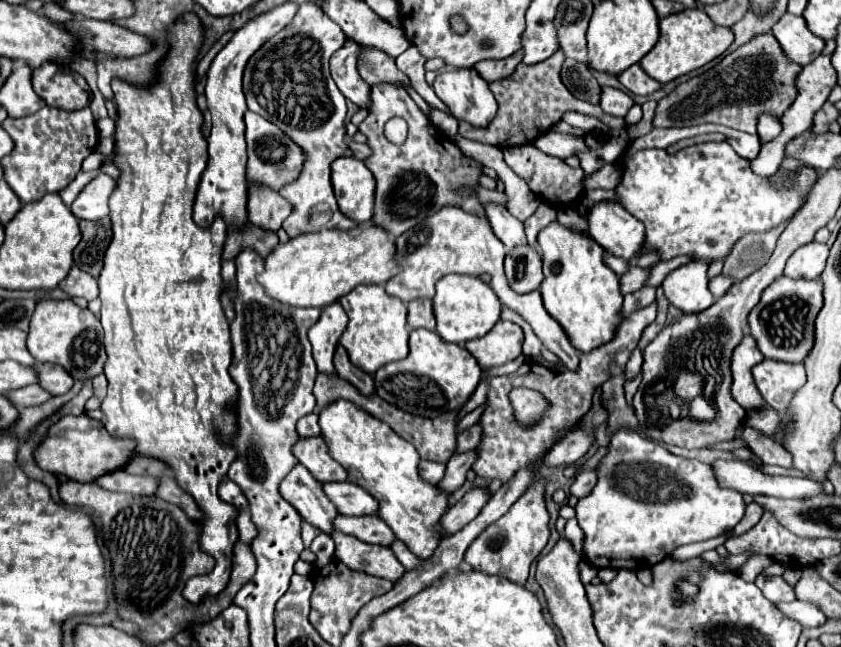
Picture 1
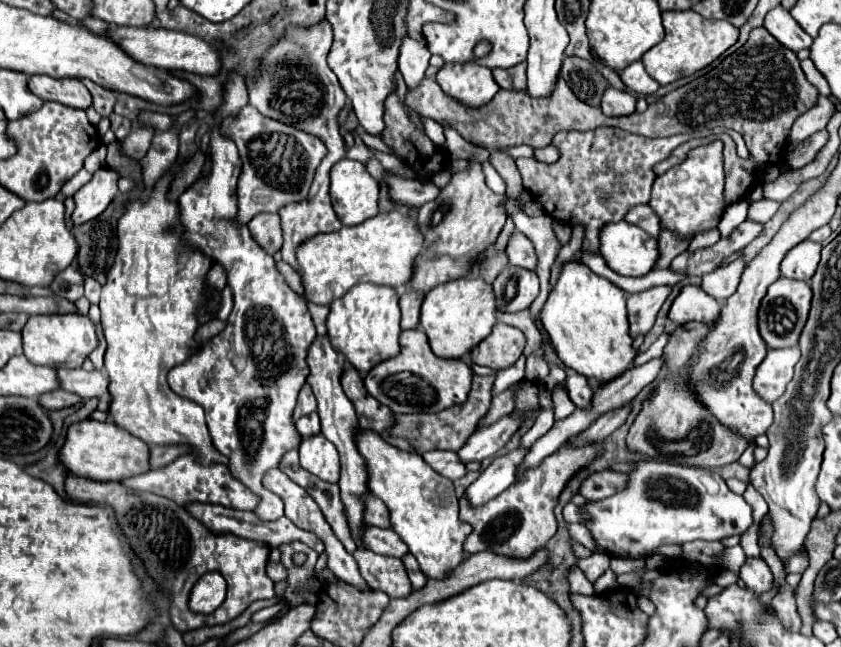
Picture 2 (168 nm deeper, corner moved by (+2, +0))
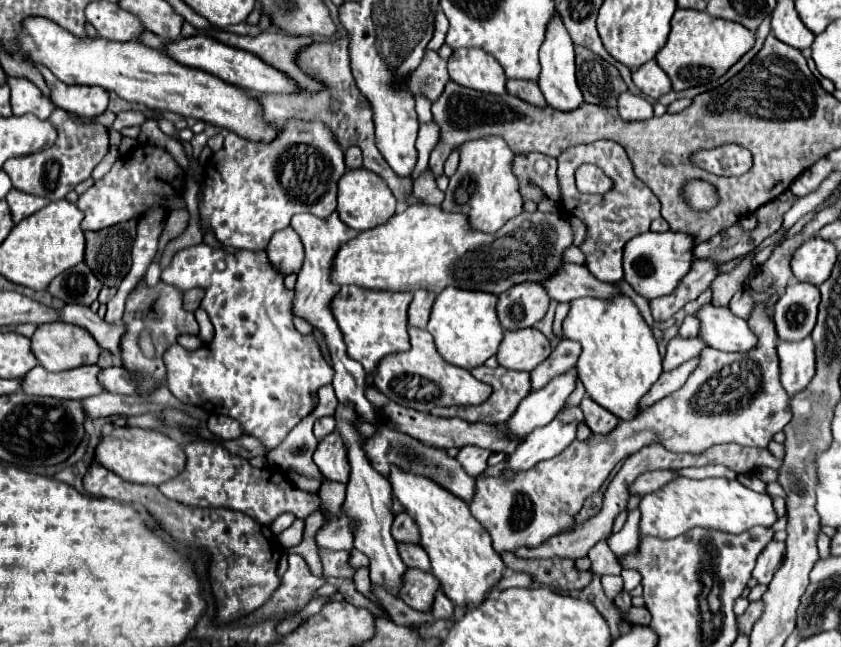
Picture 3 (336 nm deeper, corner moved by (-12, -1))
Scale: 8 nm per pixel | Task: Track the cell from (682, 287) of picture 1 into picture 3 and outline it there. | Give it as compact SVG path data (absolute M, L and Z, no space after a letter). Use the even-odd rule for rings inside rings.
M704 305L696 313L702 321L700 335L704 341L718 351L750 351L756 347L756 335L750 331L748 323L736 317L726 307Z

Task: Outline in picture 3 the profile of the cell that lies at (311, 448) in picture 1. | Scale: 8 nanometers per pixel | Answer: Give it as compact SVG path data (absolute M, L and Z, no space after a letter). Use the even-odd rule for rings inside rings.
M332 431L332 435L324 437L316 451L314 451L314 463L320 467L324 477L346 483L350 475L350 465L346 457L346 445L338 431Z

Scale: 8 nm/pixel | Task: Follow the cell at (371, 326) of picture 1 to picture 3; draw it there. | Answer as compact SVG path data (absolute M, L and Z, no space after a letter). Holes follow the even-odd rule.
M356 285L342 287L330 301L330 311L338 321L338 327L348 345L348 355L358 361L366 373L372 373L376 365L390 353L408 351L408 319L406 311L412 301L412 293L394 291L372 291Z

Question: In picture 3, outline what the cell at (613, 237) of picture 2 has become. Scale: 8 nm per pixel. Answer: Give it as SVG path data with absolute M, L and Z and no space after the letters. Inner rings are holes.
M648 231L644 235L638 235L624 247L624 281L644 299L652 301L656 297L664 297L674 293L678 283L686 277L694 261L694 241L690 235L684 233L654 233Z

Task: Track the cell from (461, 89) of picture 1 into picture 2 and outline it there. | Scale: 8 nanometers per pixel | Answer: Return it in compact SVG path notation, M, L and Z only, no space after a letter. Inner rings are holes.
M474 62L462 66L444 64L438 70L436 82L440 84L446 96L454 98L466 108L480 108L488 104L500 90L500 86L492 78L490 68L478 66Z

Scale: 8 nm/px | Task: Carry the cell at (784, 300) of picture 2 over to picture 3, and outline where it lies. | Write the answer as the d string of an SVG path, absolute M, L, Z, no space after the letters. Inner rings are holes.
M812 283L788 285L784 295L774 305L774 323L778 339L800 341L810 335L816 325L818 303L820 291Z

